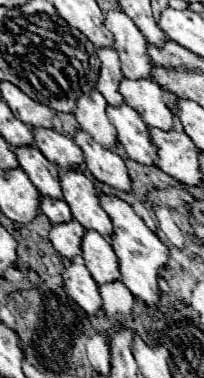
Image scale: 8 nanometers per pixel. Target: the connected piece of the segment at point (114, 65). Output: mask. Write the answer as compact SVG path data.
M101 48L99 58L101 58L101 74L97 80L97 90L105 96L105 100L111 106L121 106L123 96L119 92L119 82L121 78L125 78L121 72L121 60L117 58L117 52L113 48Z

